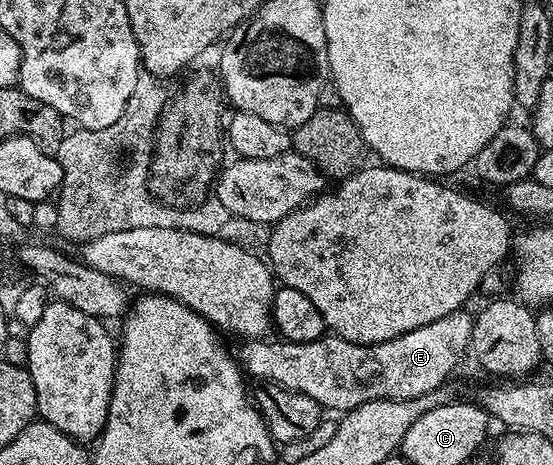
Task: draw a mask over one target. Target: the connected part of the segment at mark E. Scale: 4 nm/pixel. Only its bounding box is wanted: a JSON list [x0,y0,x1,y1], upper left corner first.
[240,311,474,411]

